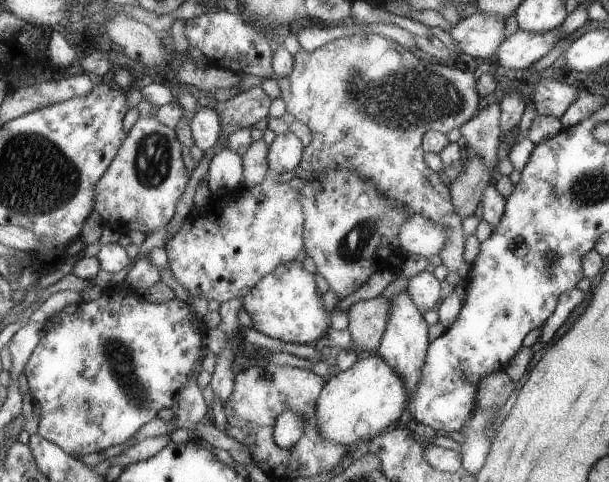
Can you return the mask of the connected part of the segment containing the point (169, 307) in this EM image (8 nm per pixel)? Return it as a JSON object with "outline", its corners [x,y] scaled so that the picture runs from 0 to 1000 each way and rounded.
{"outline":[[[199,589],[172,602],[171,610],[166,610],[166,618],[159,618],[159,622],[133,622],[133,627],[107,635],[74,668],[71,701],[54,726],[51,743],[44,747],[44,759],[39,768],[44,797],[48,797],[48,817],[67,842],[67,871],[61,900],[67,902],[69,909],[80,911],[82,917],[87,917],[94,927],[100,927],[110,942],[123,948],[166,940],[182,925],[204,921],[233,884],[258,865],[261,851],[268,851],[268,846],[282,849],[291,838],[291,809],[297,809],[307,797],[320,759],[330,747],[335,747],[330,726],[333,726],[333,693],[330,693],[330,685],[320,680],[320,672],[314,680],[310,635],[304,627],[291,622],[289,616],[268,629],[245,629],[233,608],[215,604]]]}

